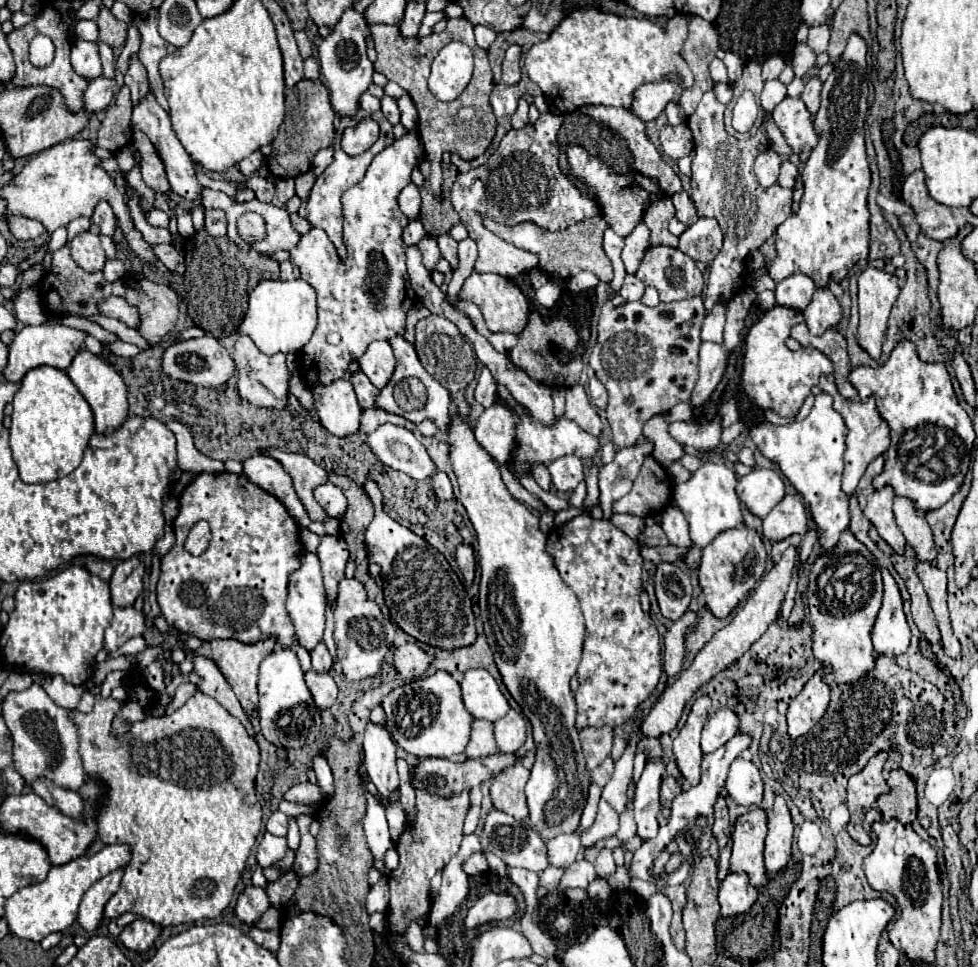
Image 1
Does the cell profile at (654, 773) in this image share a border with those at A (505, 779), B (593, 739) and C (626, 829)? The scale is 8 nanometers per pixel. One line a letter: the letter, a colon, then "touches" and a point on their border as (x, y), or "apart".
A: apart
B: apart
C: touches (633, 811)

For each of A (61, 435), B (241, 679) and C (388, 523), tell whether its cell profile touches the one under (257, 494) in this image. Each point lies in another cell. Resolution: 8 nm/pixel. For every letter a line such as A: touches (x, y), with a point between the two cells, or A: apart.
A: apart
B: touches (241, 641)
C: apart

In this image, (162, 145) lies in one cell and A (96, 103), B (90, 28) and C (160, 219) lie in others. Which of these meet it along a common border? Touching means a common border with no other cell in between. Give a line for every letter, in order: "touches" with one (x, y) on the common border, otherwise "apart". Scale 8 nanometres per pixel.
A: apart
B: apart
C: apart

